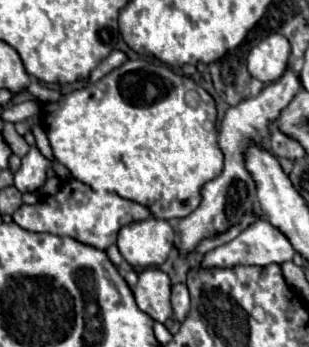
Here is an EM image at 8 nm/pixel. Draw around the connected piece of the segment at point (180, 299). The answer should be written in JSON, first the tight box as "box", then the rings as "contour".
{"box":[172,284,190,322],"contour":[[[176,284],[172,286],[172,312],[174,312],[174,320],[182,322],[184,316],[188,316],[190,310],[190,294],[186,284]]]}

